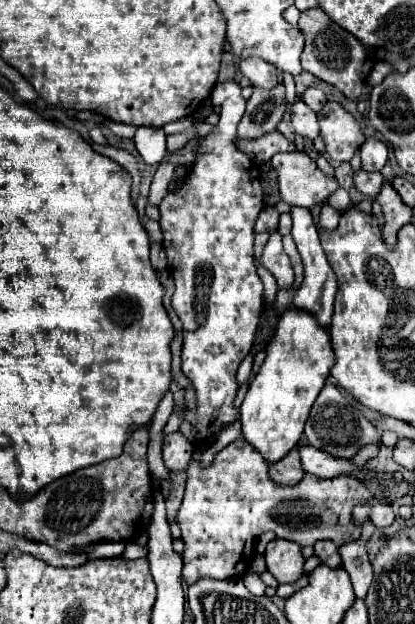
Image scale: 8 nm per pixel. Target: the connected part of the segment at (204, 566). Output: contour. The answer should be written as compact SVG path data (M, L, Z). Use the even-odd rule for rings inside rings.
M242 437L226 445L222 451L218 451L214 461L206 467L200 461L192 459L186 473L188 473L188 485L186 485L184 501L178 511L176 523L182 529L182 541L184 541L182 579L188 585L196 583L202 577L230 579L230 577L242 575L242 571L246 569L246 559L250 555L250 545L264 531L274 531L278 537L296 541L300 545L314 545L318 539L330 539L336 545L354 541L360 537L360 529L350 523L352 505L356 501L370 499L372 495L366 485L362 485L358 479L350 475L320 479L316 475L306 473L304 479L294 487L276 485L268 477L268 465L262 463L262 455L258 455L258 451L254 451L254 447L250 447L250 443L246 443L246 439Z

